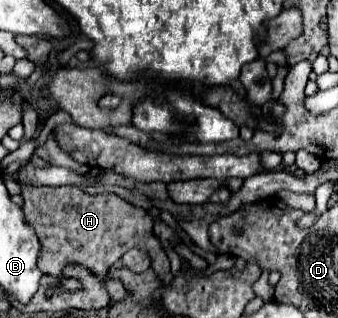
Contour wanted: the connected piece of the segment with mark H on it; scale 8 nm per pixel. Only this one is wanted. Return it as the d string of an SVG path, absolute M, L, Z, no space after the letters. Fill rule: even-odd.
M23 184L23 198L27 202L25 220L35 228L35 234L41 242L41 258L37 266L45 270L45 274L61 276L61 270L67 264L81 264L93 270L99 278L107 282L107 290L111 300L119 302L127 296L125 286L119 280L109 280L107 270L113 262L117 262L127 250L143 248L149 252L153 264L151 268L159 274L163 284L171 282L173 274L169 270L169 258L163 252L159 240L153 234L153 216L119 198L113 192L89 194L77 186L31 186Z

